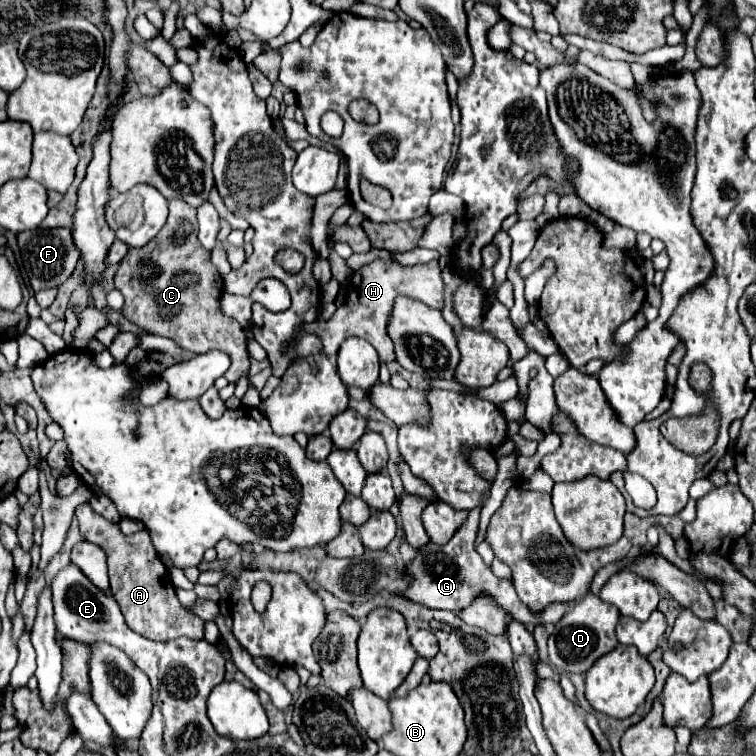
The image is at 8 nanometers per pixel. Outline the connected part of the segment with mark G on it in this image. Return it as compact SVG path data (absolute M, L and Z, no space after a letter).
M476 508L468 514L466 522L456 530L452 540L446 542L444 546L438 546L434 542L428 542L426 546L422 546L416 552L416 558L400 570L400 576L408 578L408 586L406 586L406 590L402 590L398 594L402 598L418 602L422 606L436 608L436 610L450 610L450 612L460 612L466 606L470 606L472 600L486 594L486 596L494 598L506 610L506 614L510 614L512 618L516 618L518 622L526 624L526 626L528 624L534 624L534 626L536 624L556 624L564 616L564 612L568 610L570 604L558 604L558 606L552 604L542 614L532 614L526 606L522 606L512 582L496 578L492 574L490 566L486 566L484 560L480 558L480 554L476 552L474 540L478 534L478 518L480 518L480 508Z

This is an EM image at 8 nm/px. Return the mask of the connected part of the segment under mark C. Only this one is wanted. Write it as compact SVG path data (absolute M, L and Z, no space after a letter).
M170 200L166 226L152 242L146 244L146 248L130 248L114 276L116 288L126 298L122 314L130 322L146 328L150 334L174 340L188 352L226 352L232 366L224 377L229 382L236 382L250 368L244 332L236 320L220 312L218 300L222 294L222 276L216 266L212 266L208 250L200 246L196 236L196 210L182 200Z

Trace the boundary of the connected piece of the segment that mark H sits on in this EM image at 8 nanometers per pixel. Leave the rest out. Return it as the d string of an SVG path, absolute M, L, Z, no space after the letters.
M376 258L374 262L362 266L358 272L352 274L352 282L350 282L350 288L348 288L348 294L346 294L346 302L334 312L334 316L330 320L318 318L316 322L308 324L308 332L320 338L322 352L326 356L334 356L338 352L338 346L346 338L358 336L358 338L372 342L372 346L376 348L382 362L392 362L394 360L394 348L392 348L392 342L386 334L386 324L388 324L390 310L392 310L396 296L416 298L416 300L422 300L424 304L428 304L432 308L440 310L444 306L444 302L442 302L444 282L442 282L442 276L440 276L438 262L432 260L432 262L426 262L426 264L402 266L398 262Z

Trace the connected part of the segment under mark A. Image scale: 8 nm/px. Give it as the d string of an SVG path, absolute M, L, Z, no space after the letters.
M80 504L76 508L76 518L80 522L80 532L84 540L98 544L106 552L112 596L134 632L150 640L172 640L180 636L188 636L192 640L204 638L205 621L188 612L178 602L174 584L168 576L168 568L158 558L158 552L154 550L150 534L146 530L136 532L132 536L124 536L118 524L112 524L104 516L96 514L90 504Z

